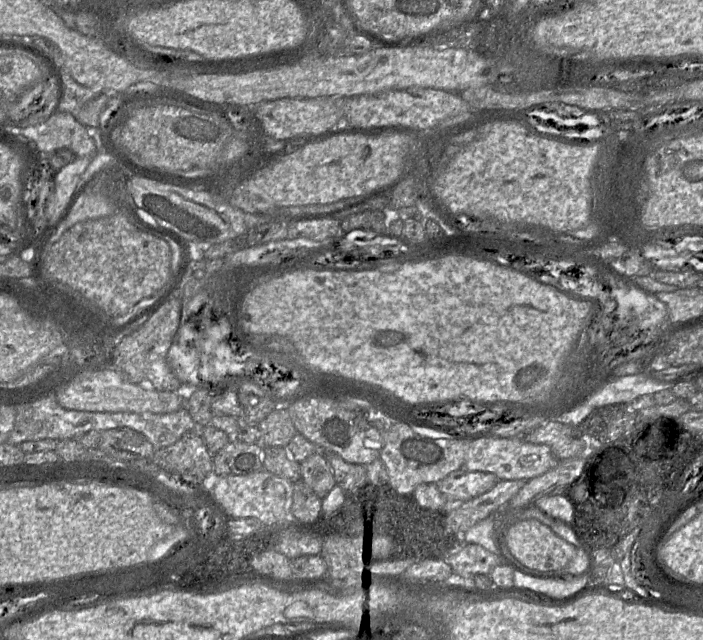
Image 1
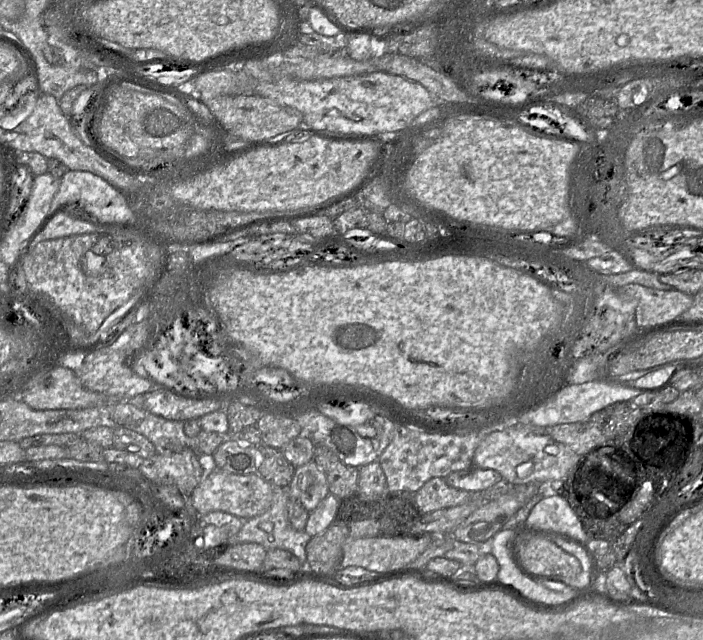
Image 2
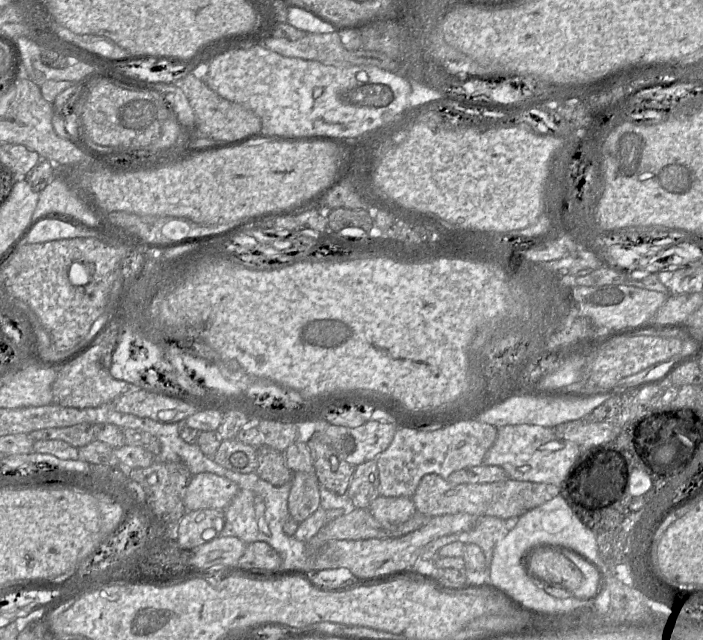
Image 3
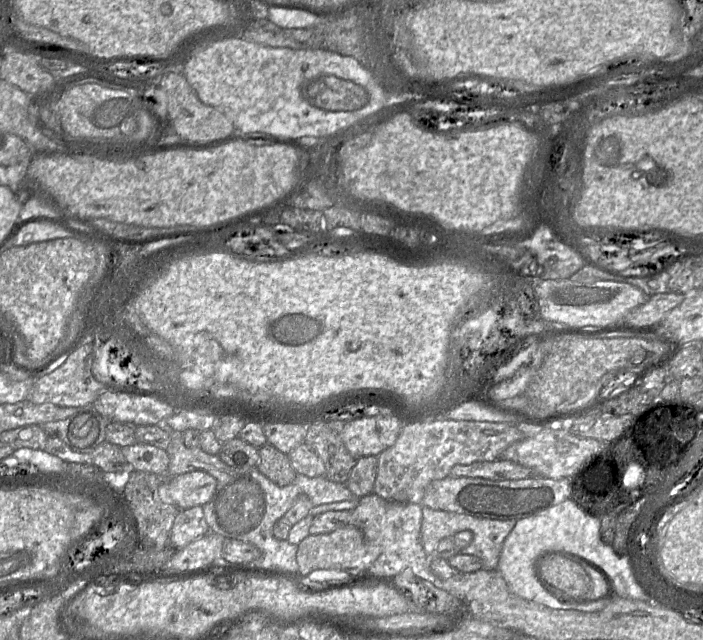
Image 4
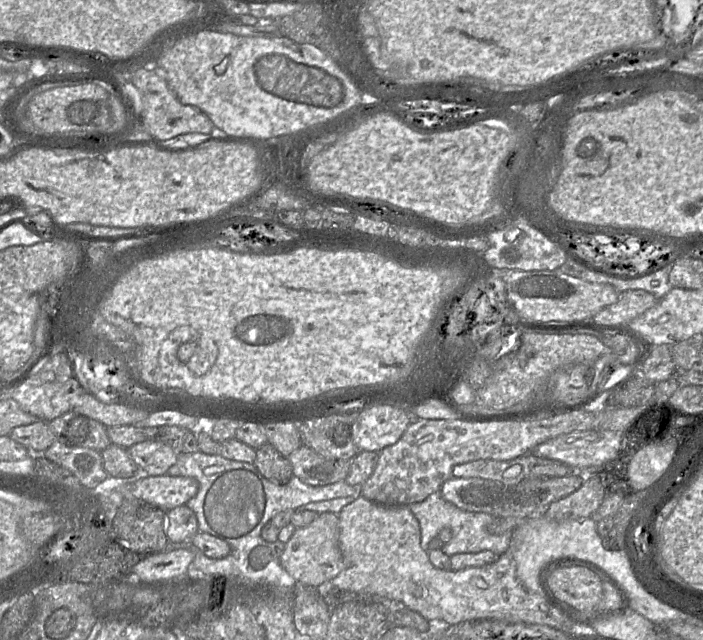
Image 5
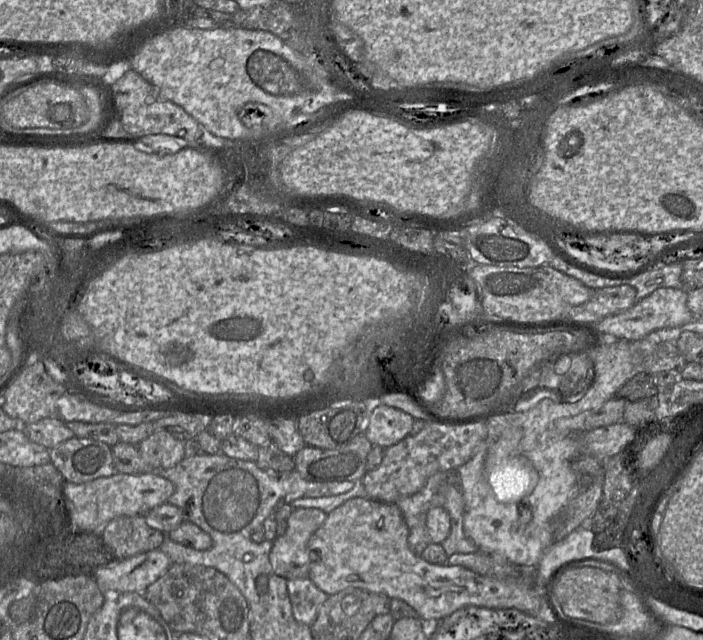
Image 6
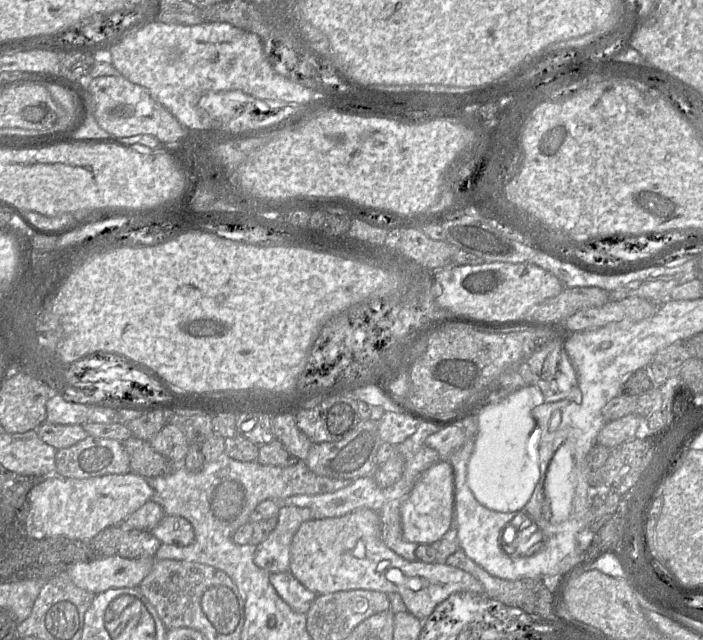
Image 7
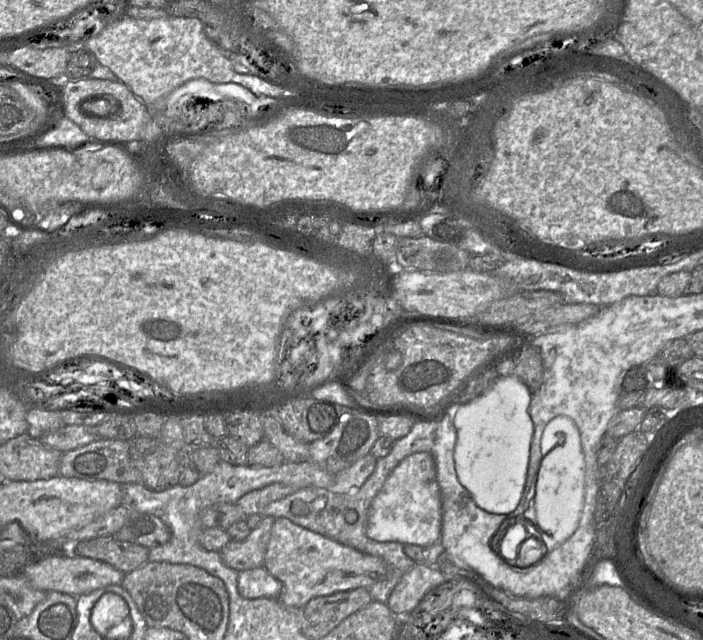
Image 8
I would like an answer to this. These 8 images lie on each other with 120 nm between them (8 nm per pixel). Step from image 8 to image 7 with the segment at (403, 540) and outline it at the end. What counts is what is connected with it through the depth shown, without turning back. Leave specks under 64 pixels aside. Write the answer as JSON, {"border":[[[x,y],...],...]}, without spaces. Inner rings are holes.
{"border":[[[448,460],[423,472],[400,507],[403,538],[416,544],[436,544],[453,521],[454,491],[454,471]]]}

